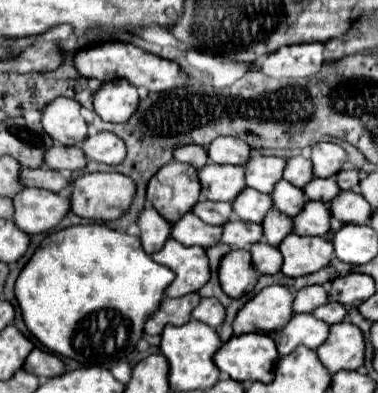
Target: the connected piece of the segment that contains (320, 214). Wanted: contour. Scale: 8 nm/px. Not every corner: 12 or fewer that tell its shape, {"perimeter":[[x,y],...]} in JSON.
{"perimeter":[[308,200],[292,218],[298,236],[324,236],[330,230],[326,204]]}

